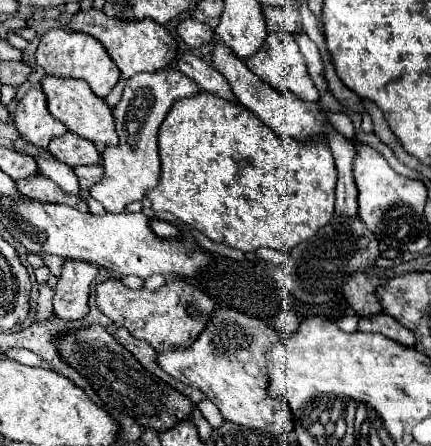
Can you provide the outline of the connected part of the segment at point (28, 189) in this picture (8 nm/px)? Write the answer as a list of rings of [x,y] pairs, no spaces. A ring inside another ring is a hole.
[[[33,175],[29,179],[21,179],[21,181],[17,181],[17,189],[21,195],[27,195],[27,199],[35,199],[41,203],[63,203],[63,205],[75,207],[79,211],[89,211],[87,201],[83,197],[65,193],[61,187],[57,187],[45,175]]]

